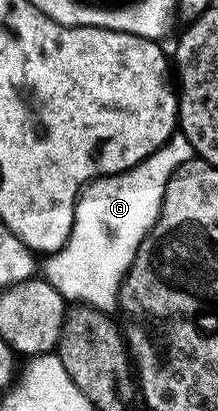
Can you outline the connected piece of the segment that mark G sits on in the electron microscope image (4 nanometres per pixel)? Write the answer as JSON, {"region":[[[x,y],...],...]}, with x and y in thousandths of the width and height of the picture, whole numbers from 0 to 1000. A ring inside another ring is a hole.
{"region":[[[789,324],[683,382],[651,387],[624,406],[564,416],[550,426],[482,426],[381,457],[344,499],[344,530],[326,535],[326,574],[289,608],[239,618],[216,640],[206,676],[220,689],[289,715],[294,730],[339,732],[362,742],[440,747],[454,757],[523,759],[546,730],[546,691],[601,650],[610,625],[683,557],[720,538],[748,496],[757,450],[784,426],[885,382],[867,343],[830,324]]]}

